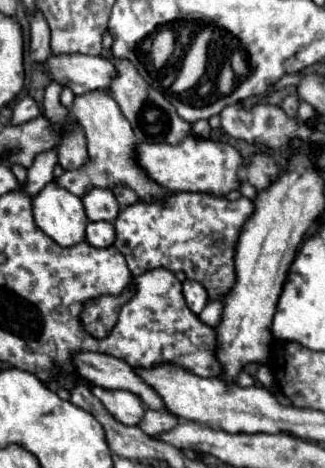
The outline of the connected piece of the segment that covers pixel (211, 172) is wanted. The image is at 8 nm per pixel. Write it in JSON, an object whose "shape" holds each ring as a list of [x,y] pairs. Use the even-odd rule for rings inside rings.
{"shape":[[[187,135],[179,145],[139,143],[137,157],[141,167],[149,173],[149,177],[173,193],[193,191],[193,193],[211,193],[223,197],[229,191],[237,191],[241,187],[239,169],[243,167],[243,157],[229,143]]]}

